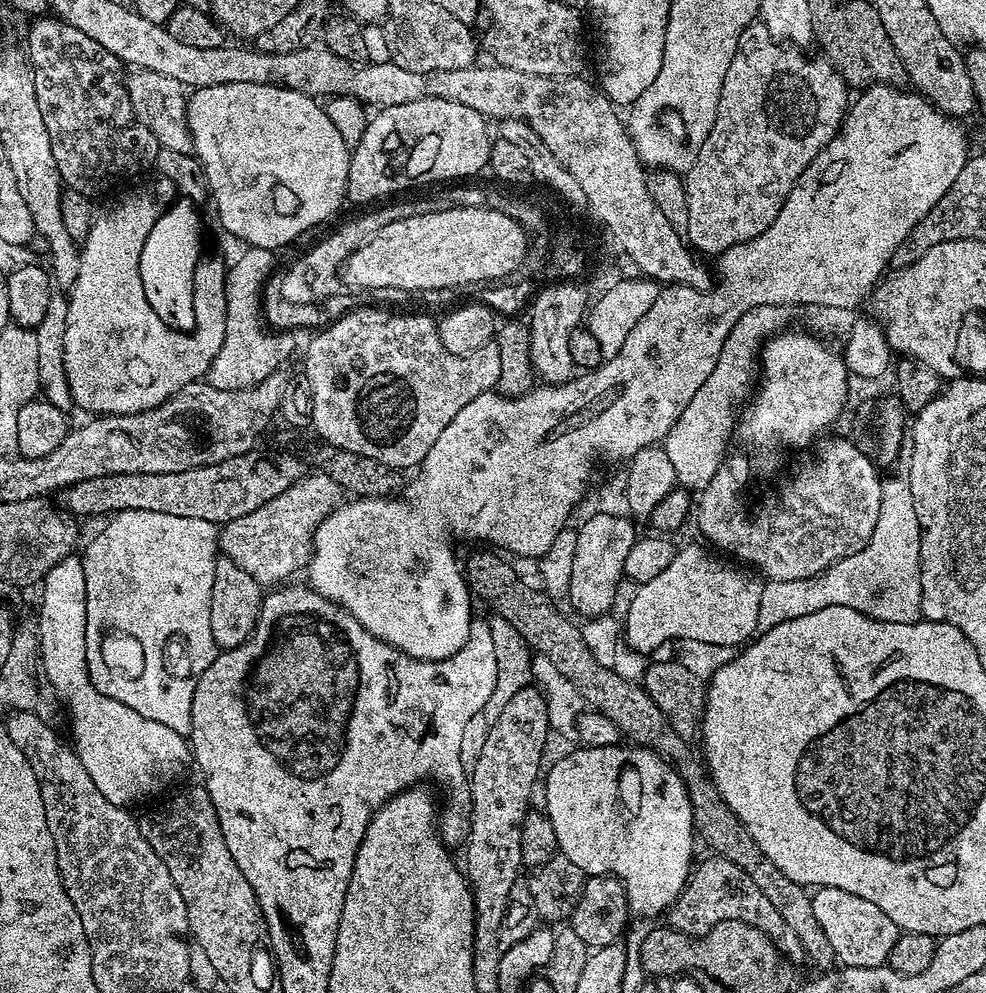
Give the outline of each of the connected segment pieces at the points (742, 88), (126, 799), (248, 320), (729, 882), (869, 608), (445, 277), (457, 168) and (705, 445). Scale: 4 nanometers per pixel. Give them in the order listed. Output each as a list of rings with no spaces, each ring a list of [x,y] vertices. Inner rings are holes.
[[[753,22],[746,30],[742,30],[742,34],[738,38],[736,53],[726,70],[726,78],[722,82],[720,109],[716,112],[714,126],[708,137],[695,149],[694,159],[689,163],[687,172],[683,173],[682,176],[686,194],[686,210],[688,211],[686,240],[697,253],[713,252],[713,254],[719,254],[727,248],[743,244],[765,232],[770,226],[770,222],[774,222],[774,218],[778,218],[778,210],[782,210],[796,179],[804,173],[806,166],[810,166],[810,162],[814,162],[814,158],[824,149],[826,142],[836,139],[836,132],[843,124],[844,114],[850,107],[850,89],[838,74],[835,66],[823,55],[803,56],[800,52],[803,51],[778,42],[776,37],[770,34],[770,30],[766,30],[763,22]]]
[[[79,555],[62,558],[62,562],[44,576],[38,591],[39,667],[43,679],[48,679],[49,686],[68,711],[74,751],[102,798],[119,808],[131,809],[132,804],[140,804],[170,787],[187,770],[188,764],[190,768],[194,757],[189,741],[185,737],[183,740],[177,729],[142,718],[138,710],[130,710],[130,706],[102,694],[94,686],[86,662],[88,595],[84,562]]]
[[[250,246],[245,257],[241,261],[229,265],[225,276],[226,282],[226,335],[222,338],[222,350],[214,358],[214,362],[207,370],[206,376],[209,381],[215,383],[218,390],[242,390],[243,388],[255,388],[270,378],[270,374],[281,371],[284,363],[292,356],[296,348],[296,336],[290,332],[273,330],[264,319],[264,285],[275,271],[273,249]]]
[[[715,854],[708,856],[693,867],[687,884],[685,884],[680,897],[672,903],[666,913],[667,923],[690,938],[705,936],[710,929],[718,926],[718,922],[737,920],[746,922],[758,930],[769,934],[782,934],[788,932],[786,922],[782,920],[777,910],[774,910],[769,899],[755,886],[753,879],[733,862]]]
[[[904,474],[887,476],[880,481],[882,502],[878,506],[878,522],[874,522],[870,542],[866,542],[858,554],[842,558],[820,575],[802,578],[804,584],[768,580],[758,608],[776,608],[776,612],[758,612],[758,616],[776,616],[776,620],[780,620],[780,616],[798,618],[826,606],[850,606],[850,610],[858,610],[870,618],[886,622],[915,624],[921,619],[920,527],[914,514],[910,482]]]
[[[465,204],[463,206],[445,206],[446,208],[436,208],[428,213],[420,214],[412,218],[403,218],[402,221],[391,222],[390,226],[386,226],[374,234],[369,241],[366,241],[360,249],[354,250],[349,254],[349,258],[342,267],[344,280],[348,284],[353,284],[356,288],[393,288],[396,292],[432,292],[435,288],[456,288],[459,284],[468,284],[467,286],[475,286],[484,280],[497,280],[509,274],[518,268],[523,262],[523,258],[527,255],[530,245],[530,236],[525,227],[512,217],[499,213],[498,210],[488,210],[484,208],[475,208],[472,205]]]
[[[424,98],[418,99],[415,102],[403,103],[399,106],[390,106],[379,109],[368,121],[368,126],[363,132],[362,138],[356,144],[356,147],[351,151],[351,166],[348,171],[347,178],[347,190],[345,195],[347,199],[360,204],[362,202],[370,202],[376,198],[386,196],[392,192],[398,192],[400,190],[408,190],[416,186],[422,186],[424,184],[430,184],[432,182],[442,182],[444,180],[454,180],[450,182],[456,182],[458,178],[466,178],[468,176],[474,176],[480,171],[485,171],[489,162],[489,156],[492,153],[492,134],[488,128],[489,121],[487,117],[478,114],[476,110],[463,106],[462,103],[450,102],[449,99],[439,98]]]
[[[763,304],[746,310],[746,314],[738,318],[734,330],[730,330],[722,346],[718,366],[714,366],[714,374],[702,382],[702,390],[690,398],[690,406],[682,410],[678,422],[674,422],[662,441],[666,458],[670,458],[670,466],[674,466],[679,487],[699,490],[708,485],[710,478],[714,478],[729,451],[728,439],[731,436],[733,439],[738,424],[738,409],[753,395],[762,345],[769,337],[791,325],[788,323],[792,320],[792,312],[793,309],[786,304]]]

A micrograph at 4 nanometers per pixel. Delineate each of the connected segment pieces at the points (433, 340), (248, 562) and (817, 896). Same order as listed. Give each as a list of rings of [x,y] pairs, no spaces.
[[[353,307],[352,311],[341,316],[339,320],[333,320],[327,328],[321,328],[315,333],[316,336],[308,344],[308,349],[304,352],[304,370],[302,376],[309,382],[309,390],[312,395],[312,421],[311,427],[316,428],[316,432],[321,436],[325,445],[332,445],[353,454],[365,455],[366,458],[377,459],[378,462],[385,463],[397,470],[404,468],[415,469],[430,454],[430,446],[438,442],[438,434],[454,422],[458,415],[458,410],[466,406],[469,402],[474,402],[478,394],[491,392],[496,388],[499,373],[498,346],[495,342],[482,346],[482,350],[474,350],[474,354],[469,356],[459,356],[450,354],[446,346],[442,346],[440,330],[435,319],[431,320],[428,316],[419,316],[416,312],[383,312],[380,308],[360,308]]]
[[[323,470],[315,471],[309,471],[301,480],[294,482],[290,490],[282,490],[278,498],[270,498],[266,506],[258,506],[258,510],[242,518],[234,518],[234,522],[219,529],[219,551],[242,566],[242,570],[246,570],[246,574],[261,586],[279,585],[292,578],[287,576],[307,565],[312,557],[312,535],[316,527],[342,503],[339,484]]]
[[[816,888],[811,893],[814,915],[818,925],[826,934],[826,939],[833,947],[835,959],[845,968],[873,968],[888,963],[890,950],[894,942],[901,936],[902,930],[874,902],[866,902],[866,898],[858,898],[858,894],[850,894],[847,890],[837,888]]]

